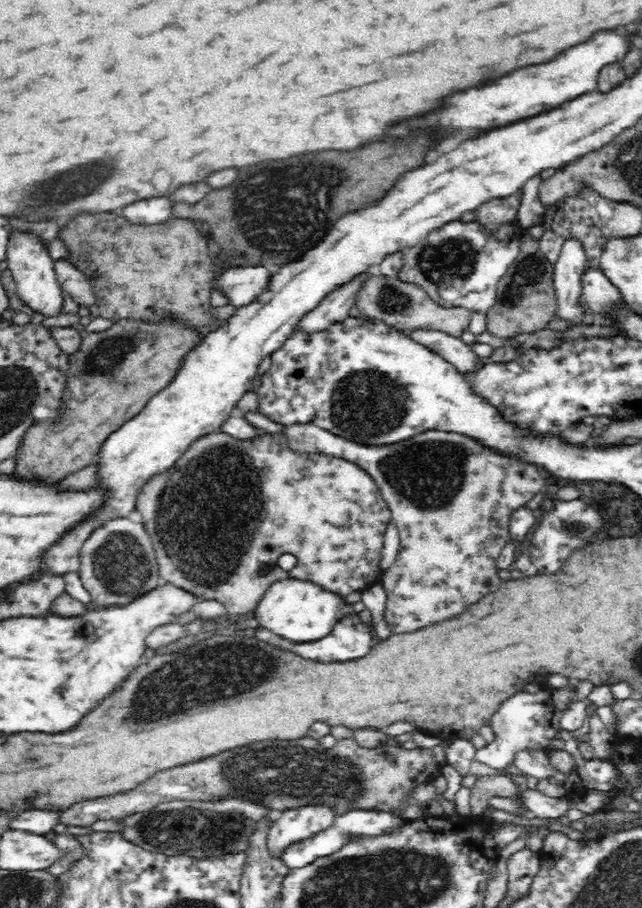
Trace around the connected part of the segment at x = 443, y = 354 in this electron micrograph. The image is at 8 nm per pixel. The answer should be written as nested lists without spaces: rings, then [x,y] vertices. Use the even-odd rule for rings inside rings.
[[[424,326],[423,328],[414,328],[414,330],[407,327],[402,330],[402,333],[408,335],[417,344],[426,346],[446,362],[450,362],[458,369],[458,372],[466,373],[476,370],[476,362],[481,360],[461,338],[447,332],[432,330]]]

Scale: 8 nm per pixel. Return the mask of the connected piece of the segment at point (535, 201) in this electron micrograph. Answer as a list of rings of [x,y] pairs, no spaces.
[[[539,175],[533,176],[527,180],[519,194],[520,207],[518,208],[517,220],[522,229],[530,229],[537,225],[541,225],[545,218],[546,205],[540,200],[540,183],[543,180]]]

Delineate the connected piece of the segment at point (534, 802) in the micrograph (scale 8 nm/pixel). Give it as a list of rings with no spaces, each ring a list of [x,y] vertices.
[[[524,787],[518,801],[524,808],[534,812],[538,818],[560,818],[560,816],[566,816],[566,812],[573,808],[568,794],[559,798],[551,798],[538,789]]]

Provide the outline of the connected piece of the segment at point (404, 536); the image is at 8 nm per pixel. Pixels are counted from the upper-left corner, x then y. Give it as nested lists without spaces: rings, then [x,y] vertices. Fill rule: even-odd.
[[[312,423],[284,426],[282,432],[292,450],[300,454],[316,452],[345,458],[370,473],[380,488],[391,510],[391,520],[399,531],[400,540],[396,561],[392,568],[381,574],[379,583],[387,596],[382,615],[393,634],[414,632],[434,622],[452,618],[466,610],[466,606],[501,587],[503,581],[498,578],[496,560],[508,542],[510,514],[543,490],[544,478],[535,465],[502,455],[465,434],[445,430],[424,430],[396,444],[378,446],[342,438]]]

